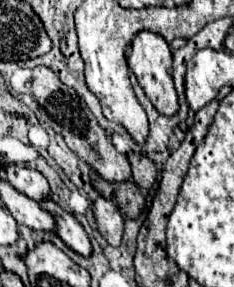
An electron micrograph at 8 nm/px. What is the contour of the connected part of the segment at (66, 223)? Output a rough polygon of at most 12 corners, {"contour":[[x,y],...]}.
{"contour":[[43,200],[57,236],[77,254],[91,256],[89,236],[71,212]]}

